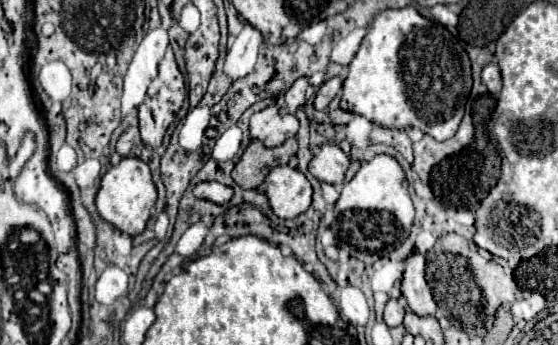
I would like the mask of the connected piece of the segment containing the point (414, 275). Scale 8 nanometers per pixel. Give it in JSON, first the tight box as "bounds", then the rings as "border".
{"bounds":[402,251,436,315],"border":[[[418,251],[410,253],[410,257],[406,259],[406,269],[402,277],[402,295],[406,297],[408,307],[416,315],[434,315],[436,301],[424,279],[424,265],[426,265],[426,259],[422,253]]]}

